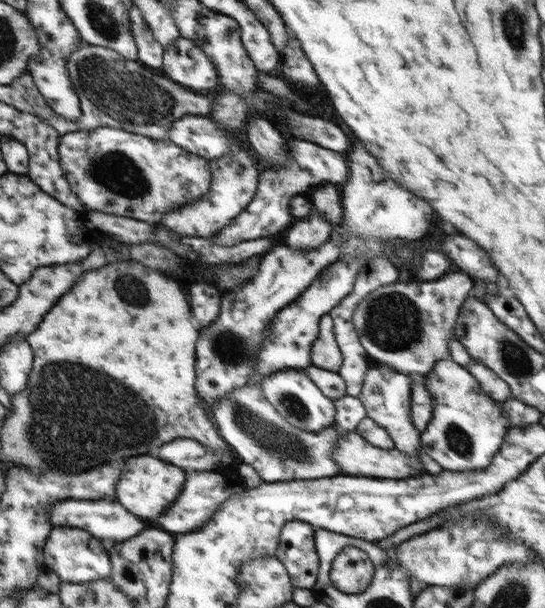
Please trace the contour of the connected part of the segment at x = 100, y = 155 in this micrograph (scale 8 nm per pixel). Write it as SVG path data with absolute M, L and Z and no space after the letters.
M94 129L67 133L62 138L59 150L64 173L88 211L103 210L104 213L123 215L156 225L172 209L200 201L200 197L210 192L210 161L182 149L173 140L155 140L144 134L128 133L125 129Z

